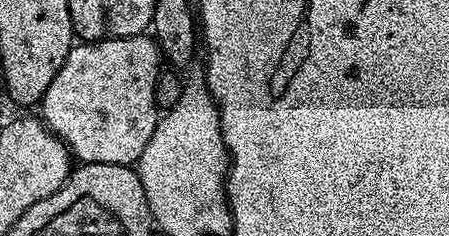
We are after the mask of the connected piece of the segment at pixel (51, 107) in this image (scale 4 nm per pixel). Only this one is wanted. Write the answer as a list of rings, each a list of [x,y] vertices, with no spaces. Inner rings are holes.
[[[146,34],[131,38],[106,36],[101,41],[75,45],[60,72],[56,72],[56,80],[52,80],[52,84],[48,84],[48,92],[44,92],[40,103],[41,121],[66,145],[66,149],[79,163],[133,167],[144,152],[144,144],[152,136],[160,117],[160,111],[154,105],[154,93],[163,66],[164,59],[157,41]]]

